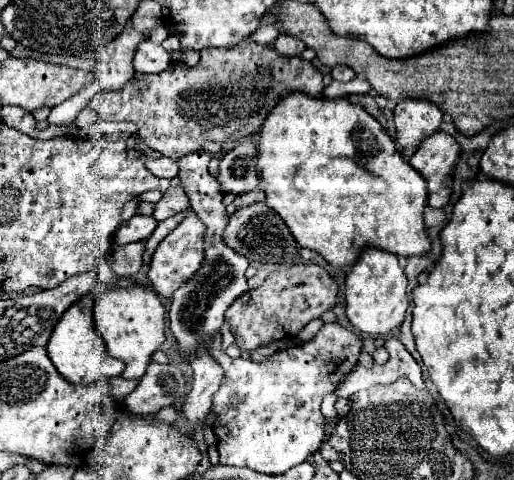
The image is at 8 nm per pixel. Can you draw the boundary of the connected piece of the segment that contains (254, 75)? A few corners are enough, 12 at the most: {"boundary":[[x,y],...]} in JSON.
{"boundary":[[272,46],[204,48],[88,106],[168,158],[258,132],[318,86]]}

